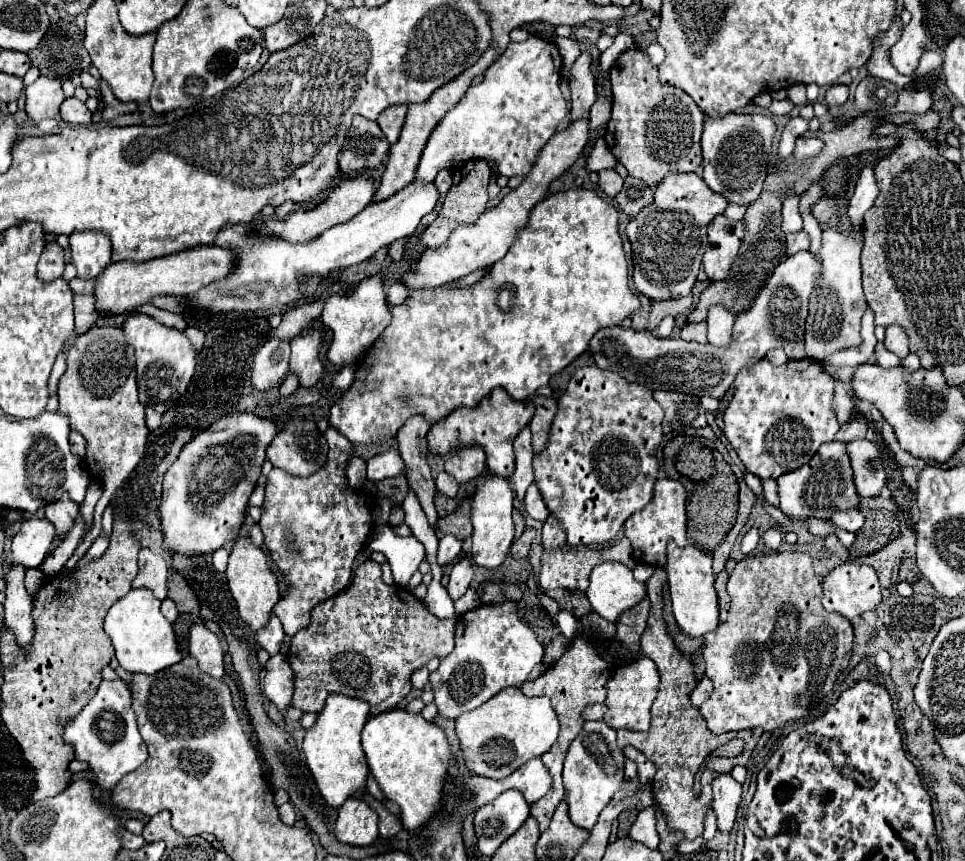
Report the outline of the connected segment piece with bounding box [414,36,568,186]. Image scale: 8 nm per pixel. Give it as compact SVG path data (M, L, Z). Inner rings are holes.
M538 36L514 44L484 74L482 82L468 88L460 104L456 104L432 130L418 168L414 184L434 182L440 170L450 170L458 162L484 158L494 164L498 176L526 176L540 148L554 136L558 124L568 112L568 104L560 94L562 56L556 44Z

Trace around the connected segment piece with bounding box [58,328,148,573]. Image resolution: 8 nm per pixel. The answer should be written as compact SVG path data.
M90 328L86 334L76 338L68 352L68 370L62 374L58 384L58 410L68 414L72 430L84 436L86 466L104 484L104 494L94 510L94 526L64 565L61 572L64 573L76 566L100 534L102 512L108 500L136 468L146 446L148 430L144 424L144 406L138 400L134 352L124 340L120 328Z

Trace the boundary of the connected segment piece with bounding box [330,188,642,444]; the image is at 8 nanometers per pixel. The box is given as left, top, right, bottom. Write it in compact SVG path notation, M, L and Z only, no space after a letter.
M576 188L576 190L566 190L566 192L558 192L552 194L548 198L544 198L542 202L538 202L532 210L530 210L530 220L524 228L518 230L518 236L514 240L514 244L510 246L510 250L506 252L506 256L502 260L498 260L492 268L492 274L480 282L476 282L474 286L468 288L458 288L454 282L438 286L434 290L414 290L412 296L400 304L400 306L392 306L392 322L390 326L380 334L380 338L374 342L372 350L368 352L368 356L362 362L362 370L360 364L356 368L356 380L352 384L352 388L348 392L342 394L342 400L336 402L330 410L330 424L340 430L350 442L378 442L378 440L390 440L398 428L414 414L422 414L430 424L438 422L440 418L448 416L452 410L456 410L458 406L478 406L480 400L484 396L490 394L492 388L500 386L504 388L512 398L518 400L526 400L530 396L534 396L536 388L548 384L550 376L560 372L562 368L566 368L572 360L576 360L586 348L590 338L606 326L620 326L626 318L630 318L634 312L638 312L642 308L638 296L632 294L630 286L628 286L628 262L624 256L624 246L622 246L622 238L618 234L618 210L604 202L596 192L592 190L584 190L584 188Z

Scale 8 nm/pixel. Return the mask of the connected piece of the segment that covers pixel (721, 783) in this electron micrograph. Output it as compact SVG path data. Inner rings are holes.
M722 774L720 778L714 780L712 794L714 794L712 806L718 816L718 830L730 832L734 826L734 820L736 820L736 810L740 804L742 786L730 774Z

